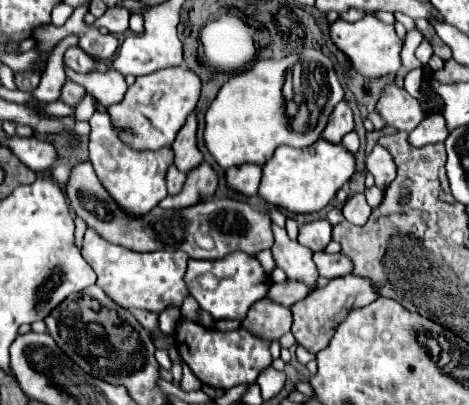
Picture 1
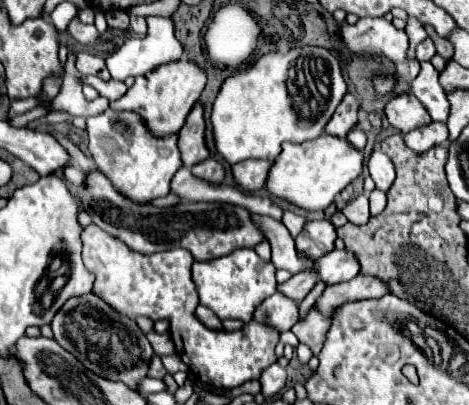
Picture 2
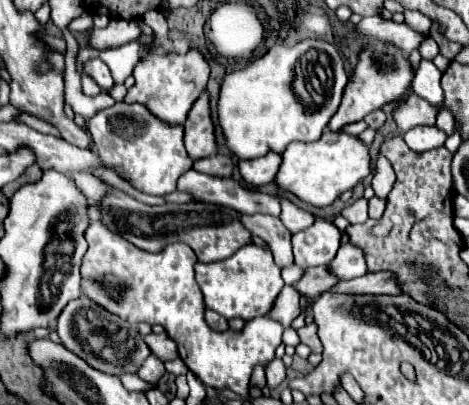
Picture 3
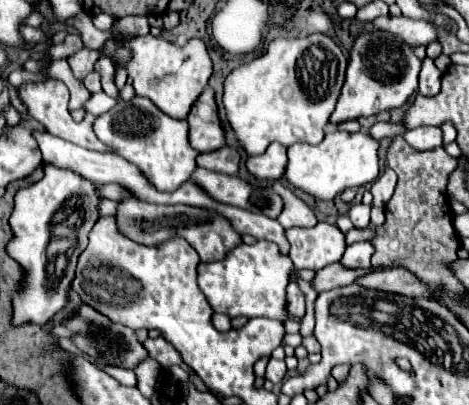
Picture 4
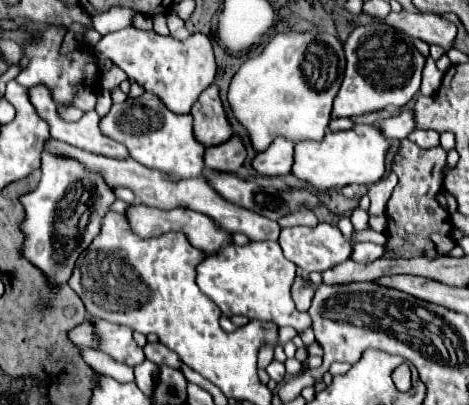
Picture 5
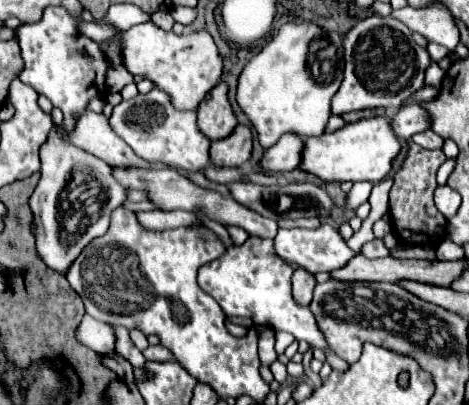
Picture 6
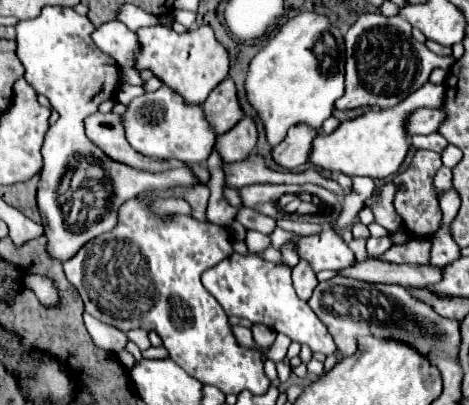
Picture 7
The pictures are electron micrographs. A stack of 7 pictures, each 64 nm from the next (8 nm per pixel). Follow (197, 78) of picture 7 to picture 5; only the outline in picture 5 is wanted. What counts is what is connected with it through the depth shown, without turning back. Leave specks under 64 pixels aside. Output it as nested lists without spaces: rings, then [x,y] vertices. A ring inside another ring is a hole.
[[[124,28],[106,34],[94,48],[98,60],[110,60],[118,68],[136,80],[144,92],[152,92],[162,100],[162,104],[176,114],[188,114],[192,104],[198,100],[200,92],[208,88],[216,76],[216,62],[212,52],[212,40],[206,34],[192,34],[186,40],[176,40],[172,36],[158,36],[152,30]]]

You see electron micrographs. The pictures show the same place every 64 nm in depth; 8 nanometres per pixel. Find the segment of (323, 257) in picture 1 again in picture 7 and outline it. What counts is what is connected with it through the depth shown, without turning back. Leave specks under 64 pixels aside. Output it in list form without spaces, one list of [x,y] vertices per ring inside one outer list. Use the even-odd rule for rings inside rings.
[[[384,236],[384,238],[370,238],[370,240],[366,242],[366,250],[368,250],[368,254],[370,254],[372,258],[380,258],[390,246],[392,246],[392,242],[390,242],[388,236]]]

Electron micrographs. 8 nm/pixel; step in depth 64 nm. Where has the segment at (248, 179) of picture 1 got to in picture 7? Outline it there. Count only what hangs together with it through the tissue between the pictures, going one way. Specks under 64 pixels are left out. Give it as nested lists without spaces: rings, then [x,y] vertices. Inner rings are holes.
[[[294,126],[288,130],[286,138],[272,148],[272,158],[278,166],[282,166],[284,170],[294,170],[300,164],[308,162],[308,152],[310,152],[310,144],[314,140],[318,132],[314,132],[308,126]]]

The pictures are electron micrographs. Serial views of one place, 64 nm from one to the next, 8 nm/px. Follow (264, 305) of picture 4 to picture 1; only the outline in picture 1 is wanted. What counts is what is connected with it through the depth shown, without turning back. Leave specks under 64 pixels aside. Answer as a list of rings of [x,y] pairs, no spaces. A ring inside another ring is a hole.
[[[232,252],[224,260],[188,260],[188,268],[184,274],[184,282],[188,286],[188,292],[198,300],[206,312],[212,314],[212,318],[232,318],[232,320],[244,320],[248,308],[256,302],[262,300],[270,288],[270,276],[262,270],[260,262],[254,256],[248,256],[244,252]],[[204,272],[210,272],[218,278],[218,286],[214,290],[204,290],[200,286],[200,276]],[[198,278],[198,284],[196,284]]]

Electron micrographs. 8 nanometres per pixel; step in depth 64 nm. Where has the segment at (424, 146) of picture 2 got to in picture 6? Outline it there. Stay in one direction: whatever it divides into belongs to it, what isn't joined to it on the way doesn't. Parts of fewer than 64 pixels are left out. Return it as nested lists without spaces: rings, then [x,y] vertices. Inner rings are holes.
[[[424,130],[424,132],[418,132],[412,136],[412,142],[416,142],[418,146],[422,148],[428,148],[428,150],[434,150],[434,148],[442,148],[442,138],[436,136],[432,130]]]

